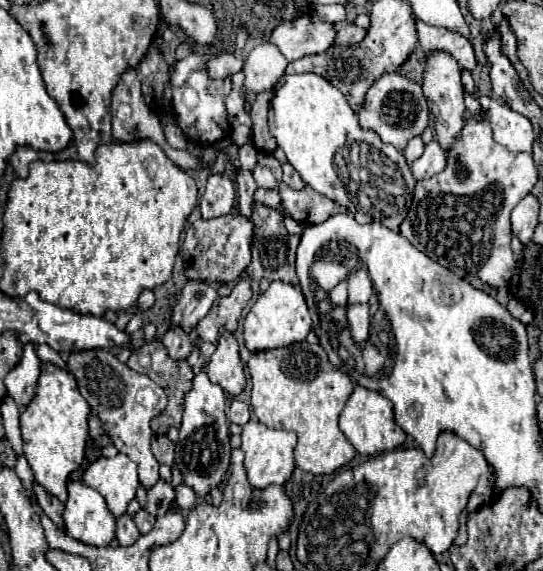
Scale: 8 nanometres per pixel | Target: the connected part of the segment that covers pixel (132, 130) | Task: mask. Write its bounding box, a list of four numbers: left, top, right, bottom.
[111,68,217,170]

